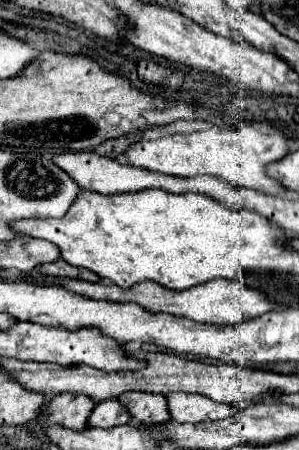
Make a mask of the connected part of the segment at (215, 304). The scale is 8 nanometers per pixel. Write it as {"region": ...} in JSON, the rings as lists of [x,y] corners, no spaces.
{"region":[[[61,279],[57,283],[69,287],[71,291],[75,291],[79,295],[91,297],[91,299],[105,299],[105,301],[117,301],[117,303],[133,301],[153,313],[171,313],[171,315],[181,315],[181,317],[193,319],[197,323],[213,323],[213,325],[237,325],[245,319],[265,315],[279,307],[279,305],[273,305],[273,301],[269,301],[263,293],[257,293],[257,289],[247,289],[239,281],[221,281],[221,279],[207,281],[205,285],[197,285],[193,289],[183,289],[181,293],[173,293],[171,289],[161,289],[161,285],[153,285],[153,281],[141,281],[129,289],[117,287],[113,283],[109,283],[109,285],[107,283],[87,283],[87,281],[79,281],[79,279],[77,281]]]}

